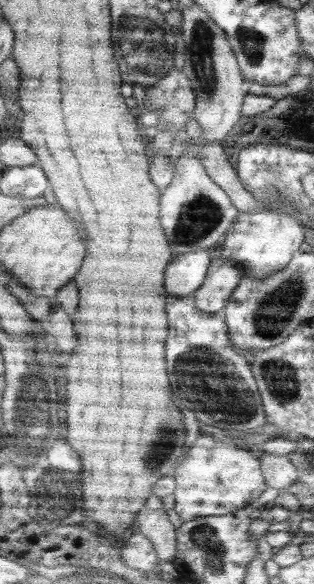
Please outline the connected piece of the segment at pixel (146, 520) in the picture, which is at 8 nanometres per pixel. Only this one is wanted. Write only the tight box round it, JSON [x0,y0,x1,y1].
[136,507,177,563]

